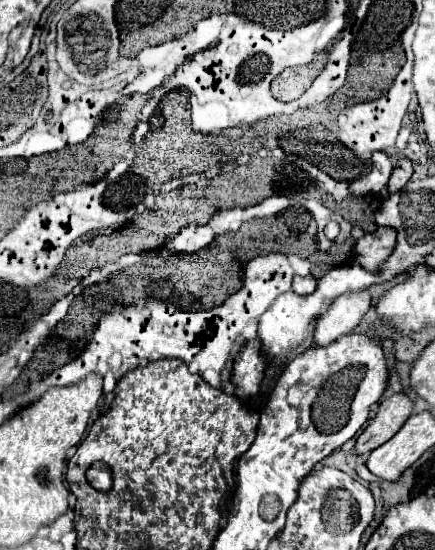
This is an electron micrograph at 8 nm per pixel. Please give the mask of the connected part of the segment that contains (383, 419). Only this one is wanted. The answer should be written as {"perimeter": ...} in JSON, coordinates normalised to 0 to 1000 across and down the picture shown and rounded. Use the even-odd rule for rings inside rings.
{"perimeter":[[[929,713],[878,724],[869,738],[869,753],[846,767],[841,782],[818,800],[818,811],[814,811],[818,825],[846,825],[860,815],[878,811],[883,804],[892,804],[938,764],[938,756],[947,753],[947,742],[952,742],[952,731]]]}

